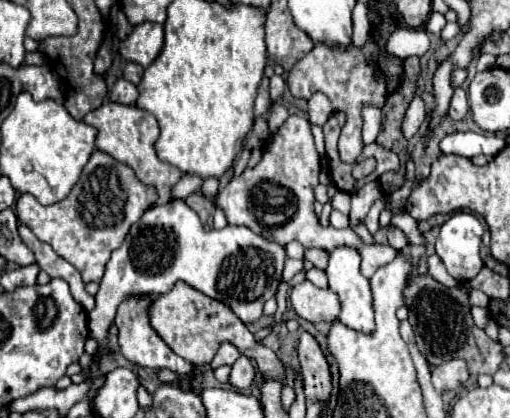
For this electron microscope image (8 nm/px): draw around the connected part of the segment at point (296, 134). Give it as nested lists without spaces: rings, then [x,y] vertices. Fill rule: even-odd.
[[[291,115],[277,129],[267,145],[267,153],[263,159],[251,169],[247,167],[239,177],[233,177],[217,195],[217,207],[223,209],[229,225],[249,227],[257,235],[271,239],[279,245],[287,245],[289,241],[299,241],[305,249],[333,249],[333,245],[351,245],[361,255],[361,273],[369,279],[373,273],[395,259],[397,251],[389,245],[367,245],[353,229],[325,229],[319,225],[313,211],[313,189],[319,183],[319,153],[313,143],[311,125],[305,117]]]

